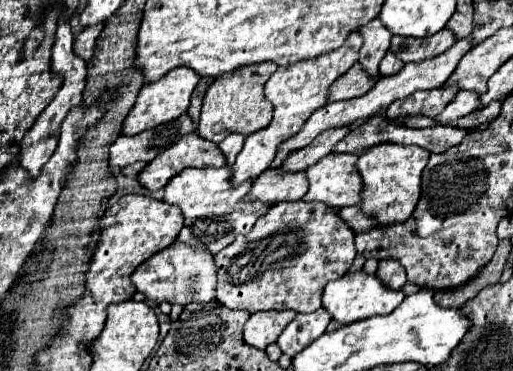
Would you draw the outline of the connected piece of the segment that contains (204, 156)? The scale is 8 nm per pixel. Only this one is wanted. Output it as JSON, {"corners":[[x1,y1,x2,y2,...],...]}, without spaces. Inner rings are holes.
{"corners":[[197,132,183,136,183,140,175,142,167,152,159,154,155,160,147,164,147,168,139,174,139,182,149,190,159,190,167,184,175,174,193,166,193,168,221,168,225,166,225,156,221,148,201,138]]}

